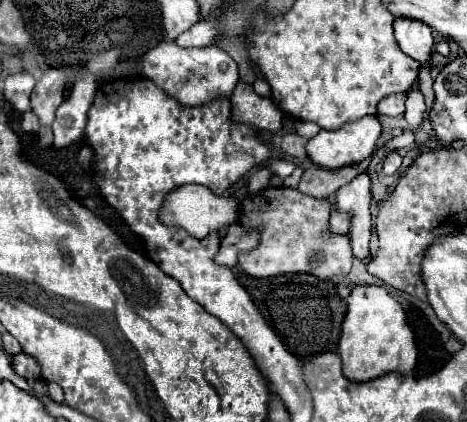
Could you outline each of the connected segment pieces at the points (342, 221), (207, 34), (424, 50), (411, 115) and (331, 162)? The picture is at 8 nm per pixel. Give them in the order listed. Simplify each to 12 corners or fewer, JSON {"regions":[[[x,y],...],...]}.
{"regions":[[[333,210],[329,232],[347,234],[349,216]],[[197,22],[177,38],[183,48],[217,42],[211,22]],[[395,18],[395,38],[407,56],[425,64],[435,40],[429,26]],[[407,92],[405,120],[409,128],[421,130],[425,116],[423,94]],[[377,116],[307,142],[309,158],[341,168],[367,158],[381,136]]]}

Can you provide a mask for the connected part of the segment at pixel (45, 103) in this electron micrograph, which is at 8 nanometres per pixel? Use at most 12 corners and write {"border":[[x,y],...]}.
{"border":[[45,72],[31,96],[41,126],[51,126],[65,100],[65,76]]}

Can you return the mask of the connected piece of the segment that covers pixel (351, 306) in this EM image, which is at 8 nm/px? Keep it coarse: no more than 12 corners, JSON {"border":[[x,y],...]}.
{"border":[[385,286],[351,290],[343,374],[409,374],[418,357],[403,306]]}

